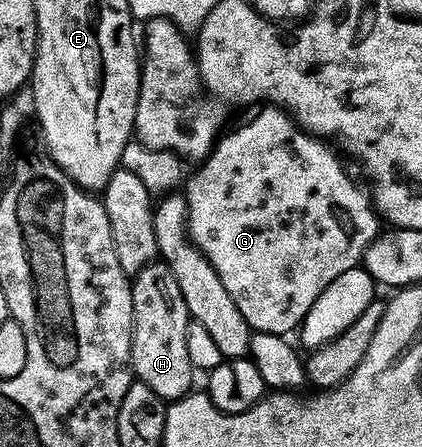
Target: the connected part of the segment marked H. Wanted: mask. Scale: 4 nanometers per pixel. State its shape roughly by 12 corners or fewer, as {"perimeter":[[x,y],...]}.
{"perimeter":[[173,268],[133,275],[133,377],[164,400],[191,393],[192,317]]}

